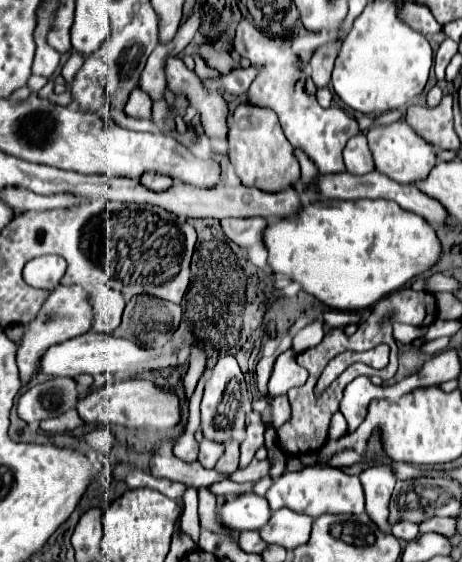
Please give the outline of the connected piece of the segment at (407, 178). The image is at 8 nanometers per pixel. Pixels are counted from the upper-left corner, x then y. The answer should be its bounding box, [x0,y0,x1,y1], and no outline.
[367,121,439,183]

